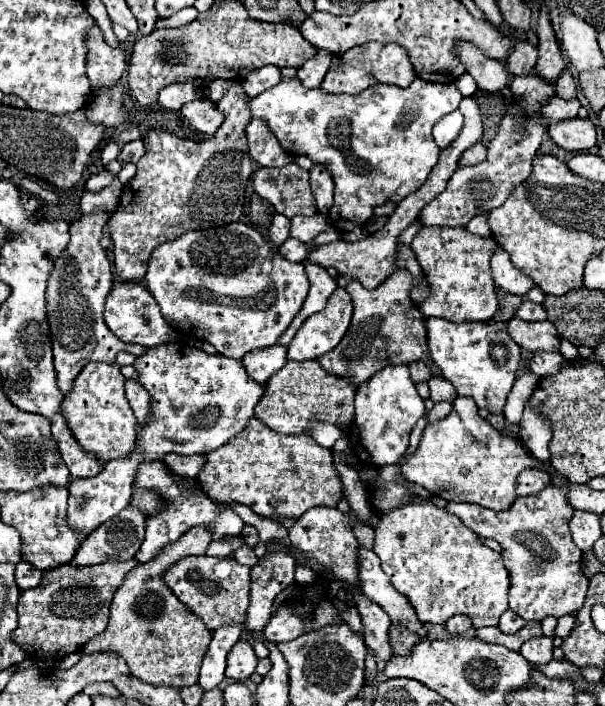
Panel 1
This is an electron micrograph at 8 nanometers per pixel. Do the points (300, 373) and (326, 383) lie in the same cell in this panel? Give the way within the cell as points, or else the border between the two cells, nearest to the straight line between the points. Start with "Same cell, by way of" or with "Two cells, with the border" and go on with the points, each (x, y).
Same cell, by way of (314, 378)

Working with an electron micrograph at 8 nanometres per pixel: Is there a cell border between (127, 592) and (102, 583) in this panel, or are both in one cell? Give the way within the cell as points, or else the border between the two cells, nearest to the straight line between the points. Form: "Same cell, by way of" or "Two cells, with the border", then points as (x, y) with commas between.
Two cells, with the border (68, 655), (80, 652), (91, 638), (105, 631), (109, 623), (111, 600), (117, 588), (126, 578), (126, 575), (138, 563)

